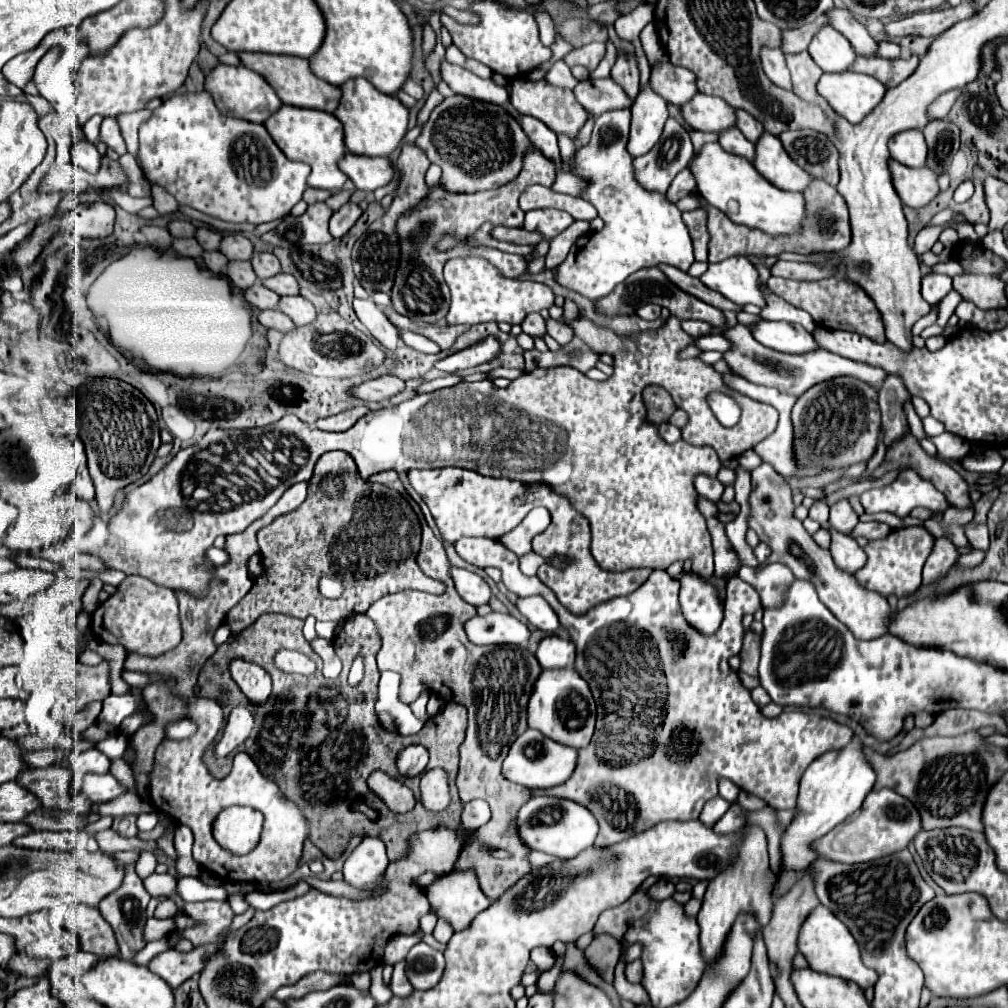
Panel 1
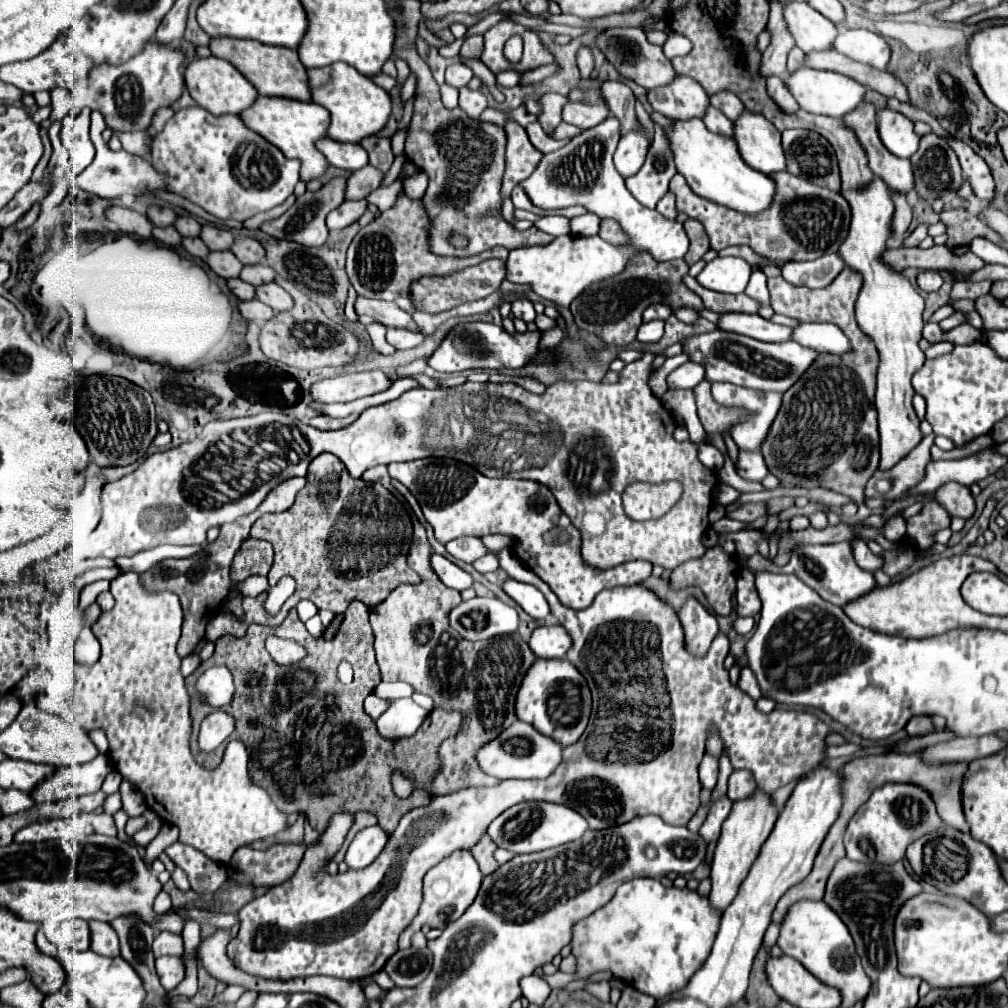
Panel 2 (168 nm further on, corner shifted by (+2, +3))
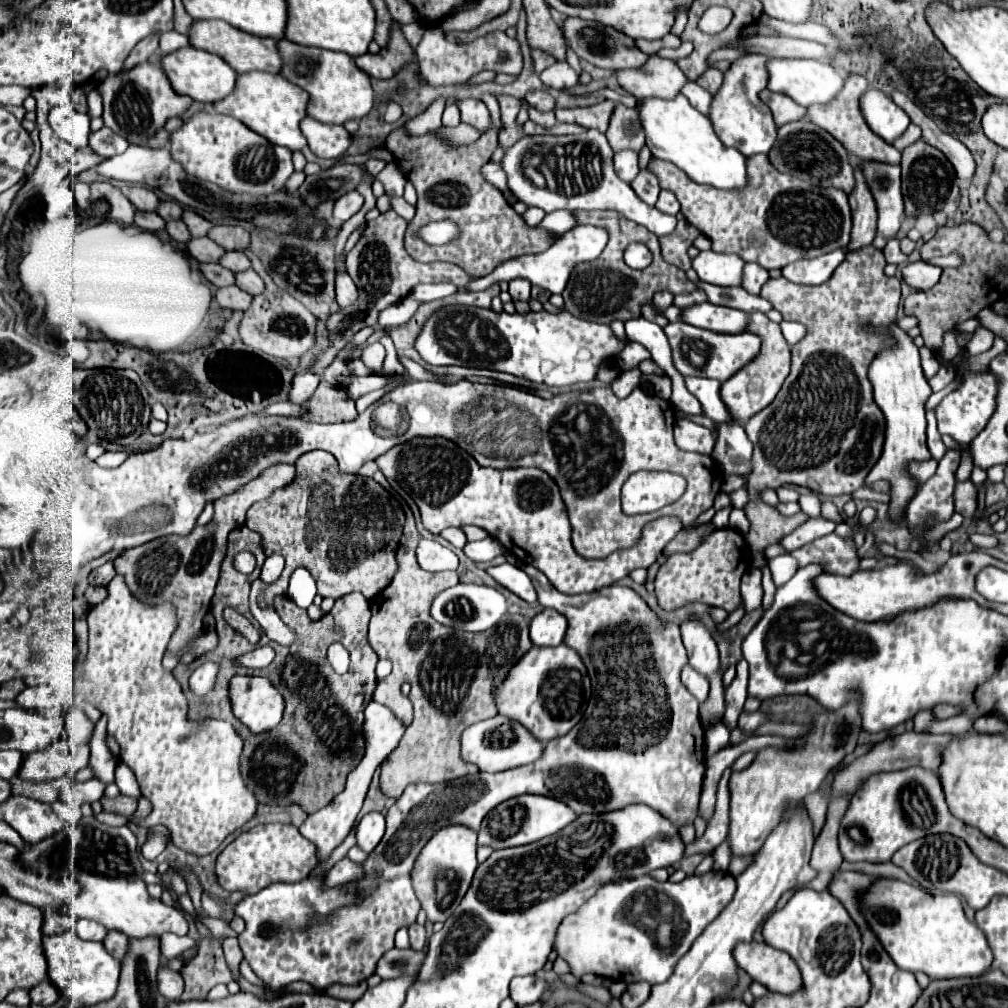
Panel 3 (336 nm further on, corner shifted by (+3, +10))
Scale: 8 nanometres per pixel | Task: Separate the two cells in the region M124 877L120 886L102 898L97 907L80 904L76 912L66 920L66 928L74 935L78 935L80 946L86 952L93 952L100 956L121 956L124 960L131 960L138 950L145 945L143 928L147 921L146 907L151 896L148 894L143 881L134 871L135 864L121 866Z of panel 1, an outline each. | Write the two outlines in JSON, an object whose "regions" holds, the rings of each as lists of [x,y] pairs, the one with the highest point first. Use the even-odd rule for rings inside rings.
{"regions":[[[[124,864],[121,868],[123,869],[124,877],[120,886],[110,892],[110,895],[102,898],[97,904],[97,908],[102,913],[104,920],[109,922],[114,930],[118,943],[118,955],[124,960],[131,960],[132,956],[138,953],[138,950],[145,945],[143,928],[147,921],[146,907],[151,900],[151,896],[148,894],[141,878],[134,871],[135,864]]],[[[80,904],[66,920],[66,928],[78,935],[80,946],[86,952],[106,957],[115,957],[119,953],[114,930],[97,907]]]]}

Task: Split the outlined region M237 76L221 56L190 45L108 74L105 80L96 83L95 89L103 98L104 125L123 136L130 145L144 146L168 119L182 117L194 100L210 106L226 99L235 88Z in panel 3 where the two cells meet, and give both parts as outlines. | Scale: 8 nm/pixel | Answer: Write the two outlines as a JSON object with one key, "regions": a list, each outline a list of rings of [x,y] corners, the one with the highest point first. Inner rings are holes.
{"regions":[[[[190,45],[179,48],[179,50],[171,52],[171,54],[159,56],[158,59],[163,66],[165,75],[169,78],[173,91],[179,95],[191,97],[193,101],[197,100],[210,106],[215,104],[215,102],[226,99],[235,88],[237,72],[217,54],[198,50],[198,48]]],[[[159,59],[121,69],[115,74],[108,74],[105,80],[96,83],[95,89],[103,98],[104,125],[111,128],[115,134],[123,136],[130,145],[144,146],[148,138],[162,129],[168,119],[175,116],[182,117],[193,103],[191,97],[173,91]]]]}

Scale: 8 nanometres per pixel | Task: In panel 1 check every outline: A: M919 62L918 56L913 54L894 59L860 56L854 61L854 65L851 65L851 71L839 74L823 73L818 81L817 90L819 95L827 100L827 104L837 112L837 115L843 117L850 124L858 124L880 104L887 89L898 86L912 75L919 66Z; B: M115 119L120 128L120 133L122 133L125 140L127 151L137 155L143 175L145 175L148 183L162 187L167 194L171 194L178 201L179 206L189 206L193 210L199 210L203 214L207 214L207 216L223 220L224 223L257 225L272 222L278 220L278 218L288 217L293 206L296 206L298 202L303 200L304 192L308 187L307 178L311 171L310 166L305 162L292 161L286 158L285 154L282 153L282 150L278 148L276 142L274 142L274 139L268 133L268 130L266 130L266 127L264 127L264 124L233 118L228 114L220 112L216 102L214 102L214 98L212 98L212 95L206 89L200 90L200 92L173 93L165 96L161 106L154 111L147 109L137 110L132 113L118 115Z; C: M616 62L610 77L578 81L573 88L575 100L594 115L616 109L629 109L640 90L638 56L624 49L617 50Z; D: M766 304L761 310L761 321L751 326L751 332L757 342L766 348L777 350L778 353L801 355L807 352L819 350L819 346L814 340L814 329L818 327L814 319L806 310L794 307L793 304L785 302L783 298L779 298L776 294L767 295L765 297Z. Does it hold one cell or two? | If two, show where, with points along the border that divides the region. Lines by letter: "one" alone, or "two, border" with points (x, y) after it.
A: two, border (851, 71), (860, 71), (871, 75), (887, 88)
B: two, border (151, 111), (138, 126), (137, 154)
C: two, border (610, 77), (621, 88), (632, 99)
D: two, border (761, 319), (798, 323), (812, 333)

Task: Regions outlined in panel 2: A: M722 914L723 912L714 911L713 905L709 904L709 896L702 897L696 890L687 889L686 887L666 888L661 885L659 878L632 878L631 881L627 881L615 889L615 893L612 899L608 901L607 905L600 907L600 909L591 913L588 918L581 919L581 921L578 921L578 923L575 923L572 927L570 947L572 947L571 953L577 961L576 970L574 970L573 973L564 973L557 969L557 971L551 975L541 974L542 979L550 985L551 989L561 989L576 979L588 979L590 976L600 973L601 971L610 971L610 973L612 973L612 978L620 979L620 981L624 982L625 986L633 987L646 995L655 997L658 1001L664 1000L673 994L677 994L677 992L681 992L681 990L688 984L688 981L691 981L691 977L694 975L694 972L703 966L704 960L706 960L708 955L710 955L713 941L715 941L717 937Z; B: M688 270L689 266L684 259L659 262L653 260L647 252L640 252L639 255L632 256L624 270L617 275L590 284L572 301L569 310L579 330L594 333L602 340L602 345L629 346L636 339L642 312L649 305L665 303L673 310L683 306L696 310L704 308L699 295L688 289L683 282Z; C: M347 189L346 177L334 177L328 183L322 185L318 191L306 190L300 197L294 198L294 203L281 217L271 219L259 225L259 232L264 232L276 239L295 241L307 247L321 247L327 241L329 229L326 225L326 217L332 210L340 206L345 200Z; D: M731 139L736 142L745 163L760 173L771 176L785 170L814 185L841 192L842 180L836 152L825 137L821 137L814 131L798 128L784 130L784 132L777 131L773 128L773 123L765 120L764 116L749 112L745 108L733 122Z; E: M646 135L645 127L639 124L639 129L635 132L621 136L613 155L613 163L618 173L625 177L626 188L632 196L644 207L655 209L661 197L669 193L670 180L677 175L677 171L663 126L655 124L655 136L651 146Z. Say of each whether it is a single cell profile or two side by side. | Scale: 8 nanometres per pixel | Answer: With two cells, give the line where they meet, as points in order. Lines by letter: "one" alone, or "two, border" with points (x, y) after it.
A: one
B: one
C: one
D: two, border (781, 132), (780, 142), (785, 159), (785, 170)
E: two, border (649, 145), (641, 167), (625, 178)

